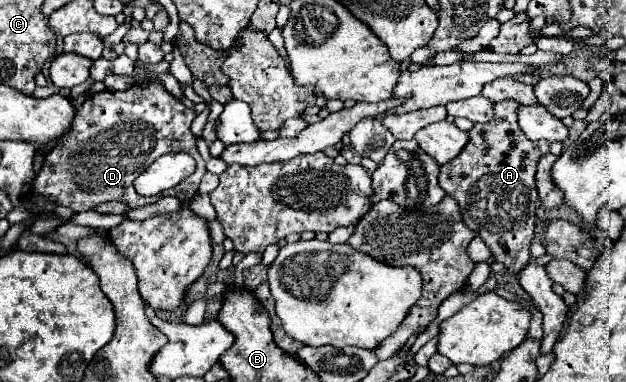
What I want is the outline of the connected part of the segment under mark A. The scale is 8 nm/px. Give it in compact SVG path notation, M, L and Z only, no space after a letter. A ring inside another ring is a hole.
M501 100L493 106L493 120L473 124L467 132L469 142L461 156L453 158L439 172L439 186L457 200L463 222L475 230L509 274L519 274L531 262L529 244L535 234L537 190L535 168L541 156L549 152L547 144L531 142L517 124L517 100Z

